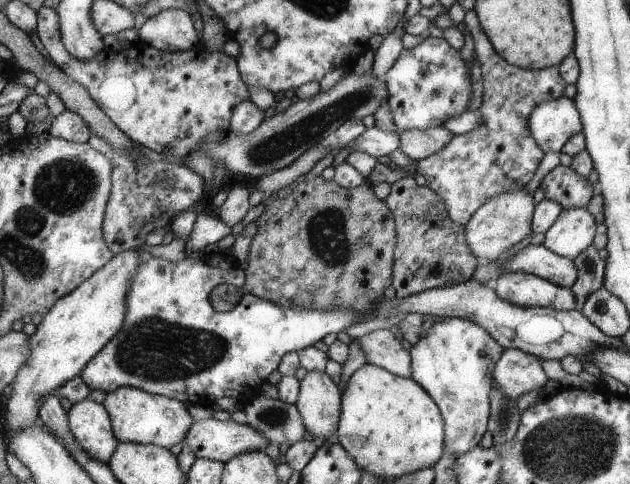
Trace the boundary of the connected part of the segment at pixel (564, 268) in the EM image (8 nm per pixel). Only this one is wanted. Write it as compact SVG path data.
M528 244L513 255L502 252L500 256L496 256L490 262L497 259L500 266L498 276L508 272L524 272L543 277L544 280L551 281L552 284L562 286L562 288L571 288L578 279L578 273L572 260L549 252L543 245Z

